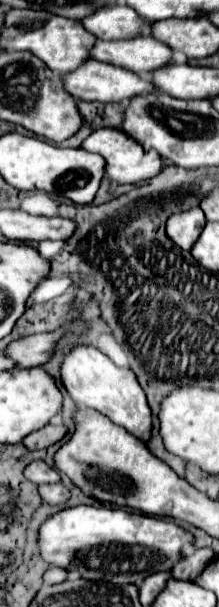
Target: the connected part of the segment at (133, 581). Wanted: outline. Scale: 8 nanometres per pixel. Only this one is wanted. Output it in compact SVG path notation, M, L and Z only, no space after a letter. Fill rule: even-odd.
M78 505L72 509L64 509L50 519L44 521L40 527L40 553L42 559L50 565L64 567L70 573L82 577L82 579L96 579L96 581L112 581L118 585L138 585L142 583L148 575L152 573L172 573L172 567L180 561L182 557L182 547L192 545L194 535L174 521L158 519L158 517L148 517L142 513L130 513L124 509L108 509L108 507L86 507Z

